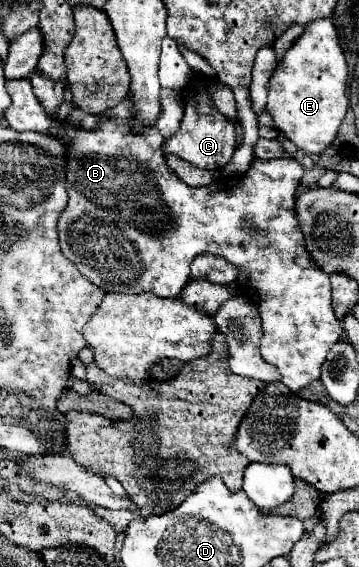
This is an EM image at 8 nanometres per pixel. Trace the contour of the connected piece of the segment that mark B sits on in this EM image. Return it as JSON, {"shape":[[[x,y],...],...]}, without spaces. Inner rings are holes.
{"shape":[[[161,90],[161,116],[159,120],[151,126],[145,128],[141,134],[131,132],[129,128],[129,120],[131,120],[131,112],[129,112],[129,104],[123,102],[119,106],[115,106],[113,110],[107,112],[109,120],[103,120],[99,124],[99,128],[95,128],[93,132],[85,132],[79,128],[69,128],[67,130],[67,138],[69,142],[69,162],[67,162],[67,192],[69,192],[69,204],[67,208],[61,212],[59,222],[57,222],[57,232],[59,232],[59,244],[61,244],[61,252],[67,260],[71,260],[77,270],[87,276],[93,284],[97,284],[99,288],[103,288],[105,292],[123,292],[123,294],[143,294],[143,292],[151,292],[155,296],[163,296],[163,298],[175,298],[183,286],[187,284],[187,276],[189,276],[189,264],[193,262],[195,256],[199,254],[215,254],[215,256],[223,256],[227,262],[231,262],[235,268],[239,268],[241,272],[241,280],[239,282],[239,290],[243,296],[247,296],[247,300],[251,300],[259,314],[261,314],[261,328],[263,328],[263,336],[261,336],[261,356],[267,364],[271,364],[273,368],[277,368],[277,372],[281,374],[281,382],[291,388],[291,392],[299,392],[301,388],[305,388],[307,384],[311,384],[313,380],[319,380],[321,376],[321,366],[325,362],[325,356],[329,352],[329,348],[336,344],[343,335],[343,327],[341,320],[333,314],[331,308],[331,286],[329,286],[329,274],[321,272],[321,268],[317,268],[317,262],[311,260],[307,248],[305,248],[305,238],[303,232],[299,230],[299,222],[295,218],[295,190],[299,186],[299,180],[303,176],[303,166],[295,160],[295,158],[275,158],[275,160],[253,160],[249,170],[241,176],[231,176],[231,178],[219,178],[209,186],[201,186],[201,188],[191,188],[187,186],[183,180],[179,180],[175,176],[175,172],[169,170],[169,166],[165,164],[165,160],[161,162],[159,156],[155,154],[163,154],[159,152],[161,148],[157,148],[157,152],[149,152],[149,146],[161,146],[167,136],[173,136],[173,132],[177,132],[179,124],[181,124],[181,116],[183,116],[183,108],[185,108],[185,100],[181,92],[173,92],[173,90]]]}

